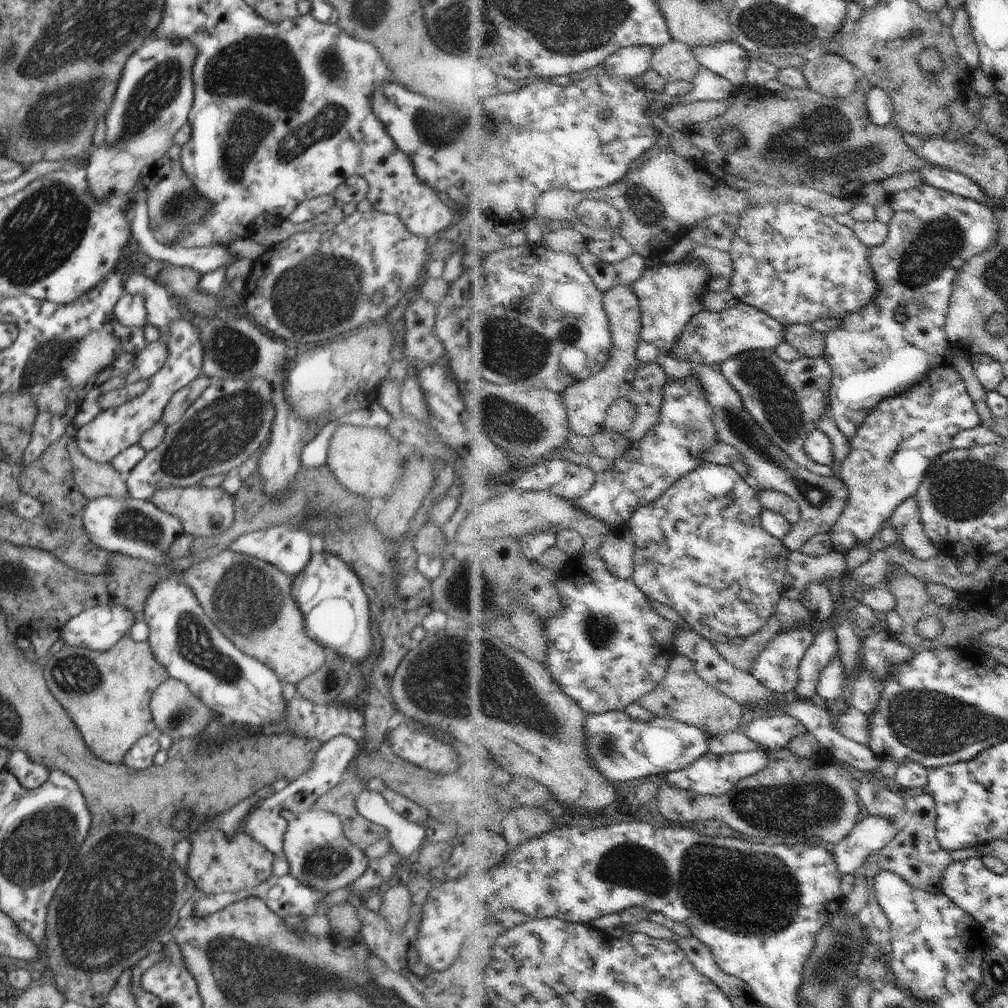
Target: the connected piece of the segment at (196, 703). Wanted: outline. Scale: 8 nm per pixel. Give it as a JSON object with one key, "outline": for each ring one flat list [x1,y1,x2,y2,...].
{"outline":[[170,676,154,690,149,707,156,733,163,733,166,736,170,736,174,743,182,740,182,738,196,738,204,735,208,723,215,717,218,717,218,714,212,711,206,703,203,703,189,689,187,684]]}

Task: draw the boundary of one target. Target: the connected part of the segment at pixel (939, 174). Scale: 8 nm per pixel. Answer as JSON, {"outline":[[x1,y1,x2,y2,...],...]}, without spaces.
{"outline":[[929,166,917,171,923,176,925,186,945,189,951,193,958,193,963,197,970,197,977,200,978,203,988,205,990,208,993,206,993,202,989,199,989,196,969,176,951,171,950,169,943,170,943,168,937,169,930,168]]}

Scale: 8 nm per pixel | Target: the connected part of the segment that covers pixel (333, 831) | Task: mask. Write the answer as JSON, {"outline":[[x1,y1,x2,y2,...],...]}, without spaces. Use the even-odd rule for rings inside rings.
{"outline":[[316,808,290,816,283,838,283,851,290,865,290,875,302,884,326,892,350,885,366,870,369,863,365,851,344,835,338,815]]}

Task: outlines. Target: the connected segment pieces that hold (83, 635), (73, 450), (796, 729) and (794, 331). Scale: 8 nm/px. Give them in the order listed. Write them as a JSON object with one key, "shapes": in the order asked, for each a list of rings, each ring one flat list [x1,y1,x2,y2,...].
{"shapes":[[[115,604,96,605,72,617,60,628,60,636,65,644,71,647,107,651,124,635,130,634,132,625,136,620,135,614,125,606]],[[76,437,70,438,66,444,66,450,72,462,75,483,88,501,98,497,127,499,130,496,125,476,110,463,94,463,93,460,84,456,76,444]],[[790,714,758,718,746,728,749,738,768,752,786,749,795,738,808,732,809,728,798,717]],[[797,324,789,327,787,340,804,357,825,357,827,351,827,333,818,332,811,325]]]}

